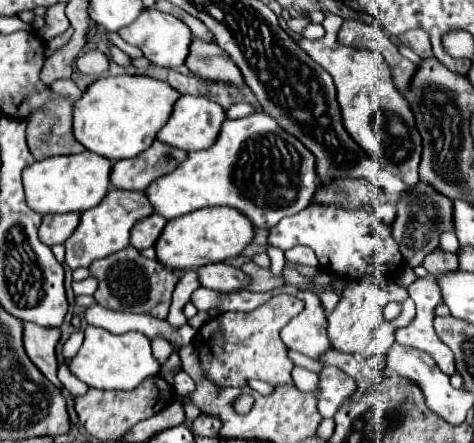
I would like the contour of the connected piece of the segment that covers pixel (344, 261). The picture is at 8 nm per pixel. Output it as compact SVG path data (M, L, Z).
M308 205L304 211L282 219L276 227L272 227L268 235L268 243L280 247L282 251L292 249L296 245L310 247L320 267L326 271L334 271L346 281L356 281L364 275L374 273L390 273L402 265L402 255L398 243L390 237L390 227L384 225L372 207L362 207L358 211L344 211L336 207L324 205Z

